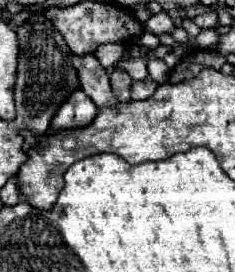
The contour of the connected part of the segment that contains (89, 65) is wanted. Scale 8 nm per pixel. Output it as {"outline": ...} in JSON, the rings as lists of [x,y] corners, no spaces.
{"outline":[[[71,55],[71,59],[75,61],[75,71],[79,73],[79,85],[81,91],[85,91],[97,107],[115,107],[119,105],[119,101],[113,97],[111,85],[109,85],[109,75],[105,71],[105,67],[95,59],[95,55],[89,57],[77,57]]]}

